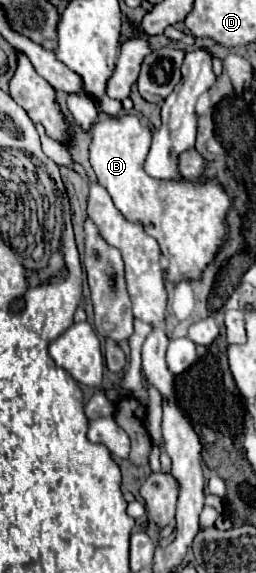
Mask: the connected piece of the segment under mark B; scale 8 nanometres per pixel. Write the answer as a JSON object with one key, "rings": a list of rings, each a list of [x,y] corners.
{"rings":[[[134,113],[126,115],[116,115],[116,117],[100,117],[96,121],[96,127],[92,131],[92,143],[90,143],[90,165],[96,173],[98,183],[110,193],[116,209],[132,223],[140,223],[144,231],[154,237],[160,245],[162,259],[164,259],[164,277],[170,283],[180,283],[180,281],[198,281],[204,273],[204,269],[214,261],[214,257],[220,253],[220,249],[226,243],[226,233],[228,233],[228,223],[226,215],[230,211],[230,195],[226,187],[222,187],[216,179],[206,177],[206,159],[200,155],[196,147],[184,151],[178,157],[178,171],[182,175],[180,181],[160,181],[152,179],[144,171],[144,161],[148,157],[152,143],[152,129],[142,123],[142,119]]]}

